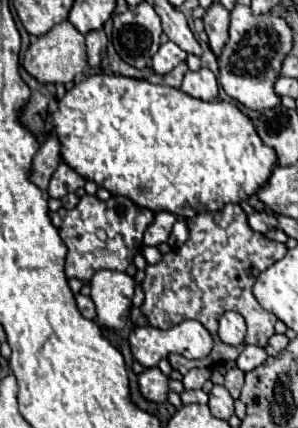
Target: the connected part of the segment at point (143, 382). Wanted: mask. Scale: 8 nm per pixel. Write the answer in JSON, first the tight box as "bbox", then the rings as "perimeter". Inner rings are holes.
{"bbox":[138,368,168,402],"perimeter":[[[148,368],[138,374],[140,394],[150,402],[166,402],[168,396],[168,378],[158,368]]]}

